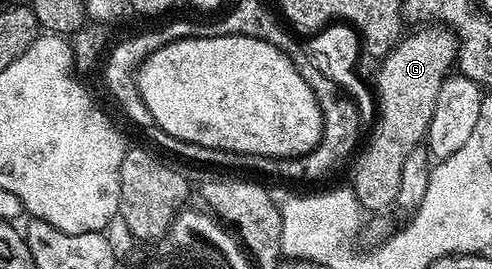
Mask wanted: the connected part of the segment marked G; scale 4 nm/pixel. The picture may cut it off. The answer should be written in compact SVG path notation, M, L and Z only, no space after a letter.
M426 23L415 29L418 30L415 33L407 32L398 44L381 58L378 89L376 85L376 120L372 125L374 130L371 131L367 141L365 138L357 154L358 162L356 162L357 157L353 162L355 165L352 188L363 210L369 212L371 209L372 212L378 213L381 209L391 208L395 204L397 191L400 189L400 173L404 168L404 159L408 159L408 155L412 155L412 151L425 142L426 129L433 119L437 92L442 81L451 75L458 59L459 43L453 29L441 23Z

